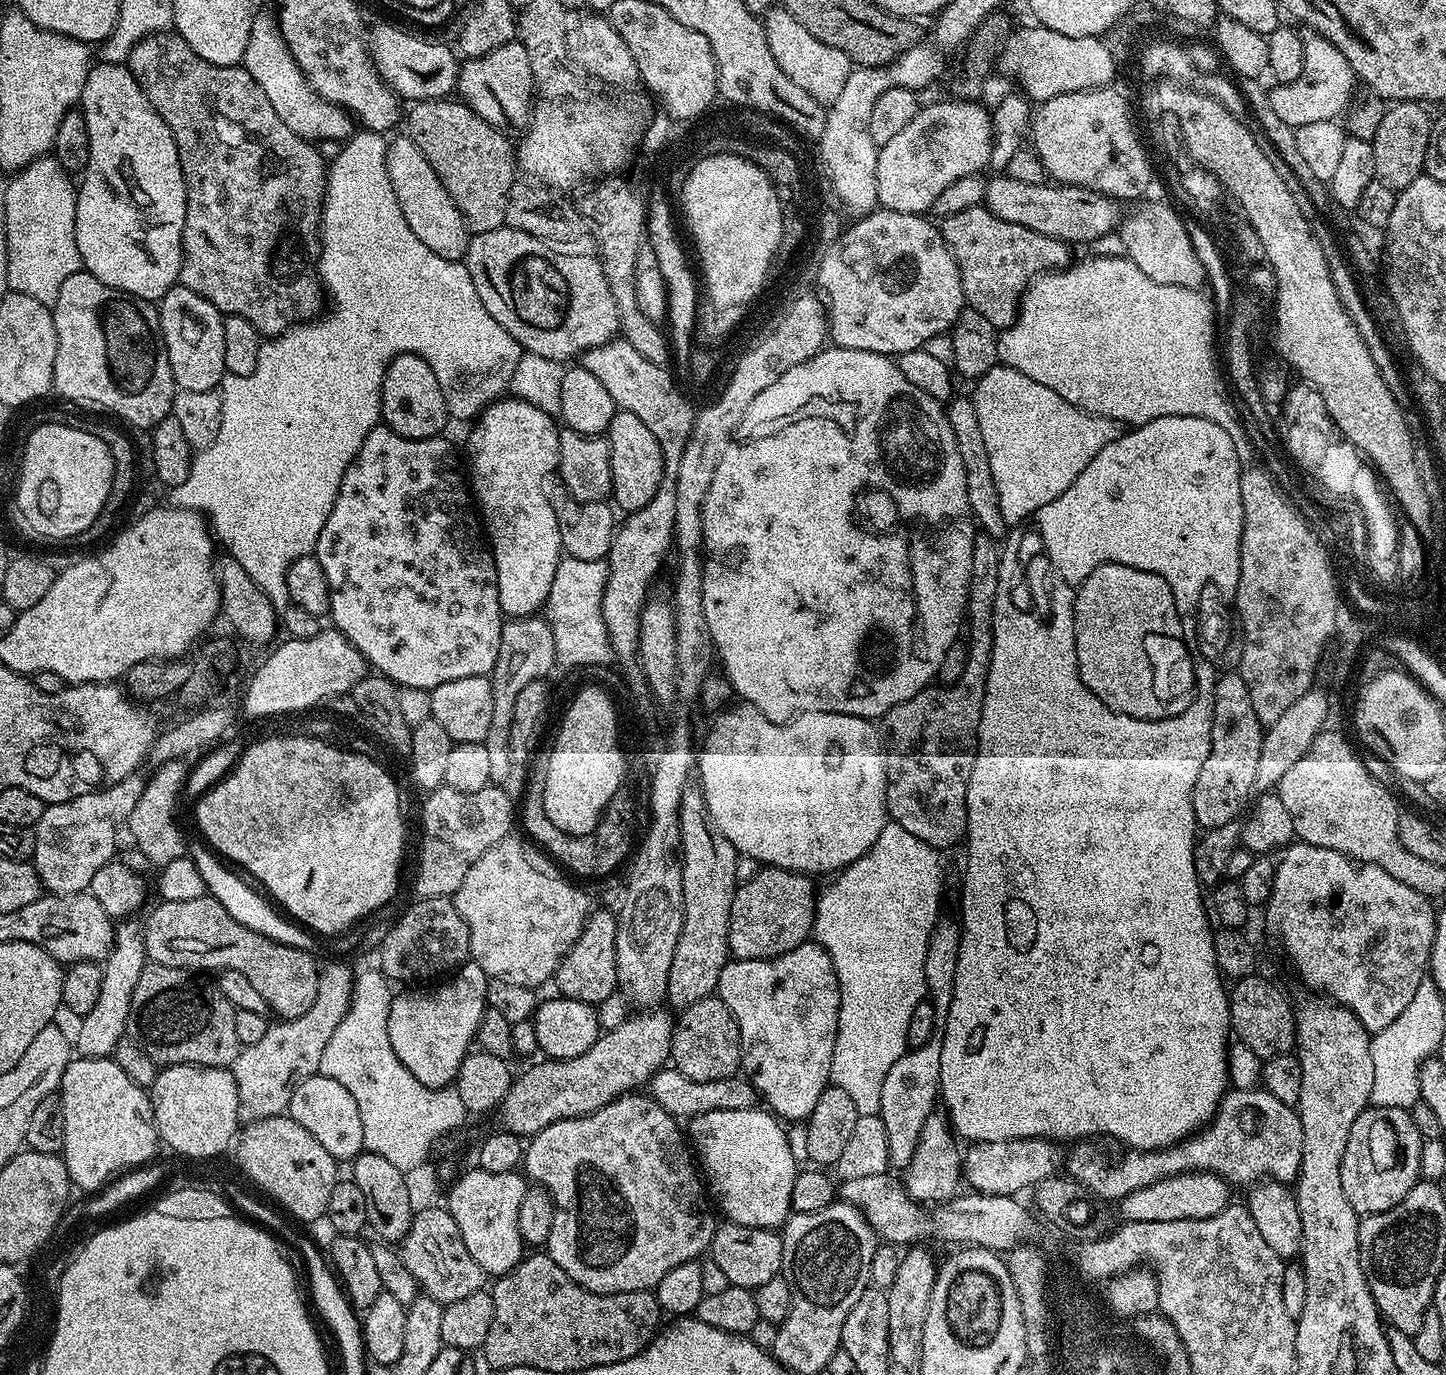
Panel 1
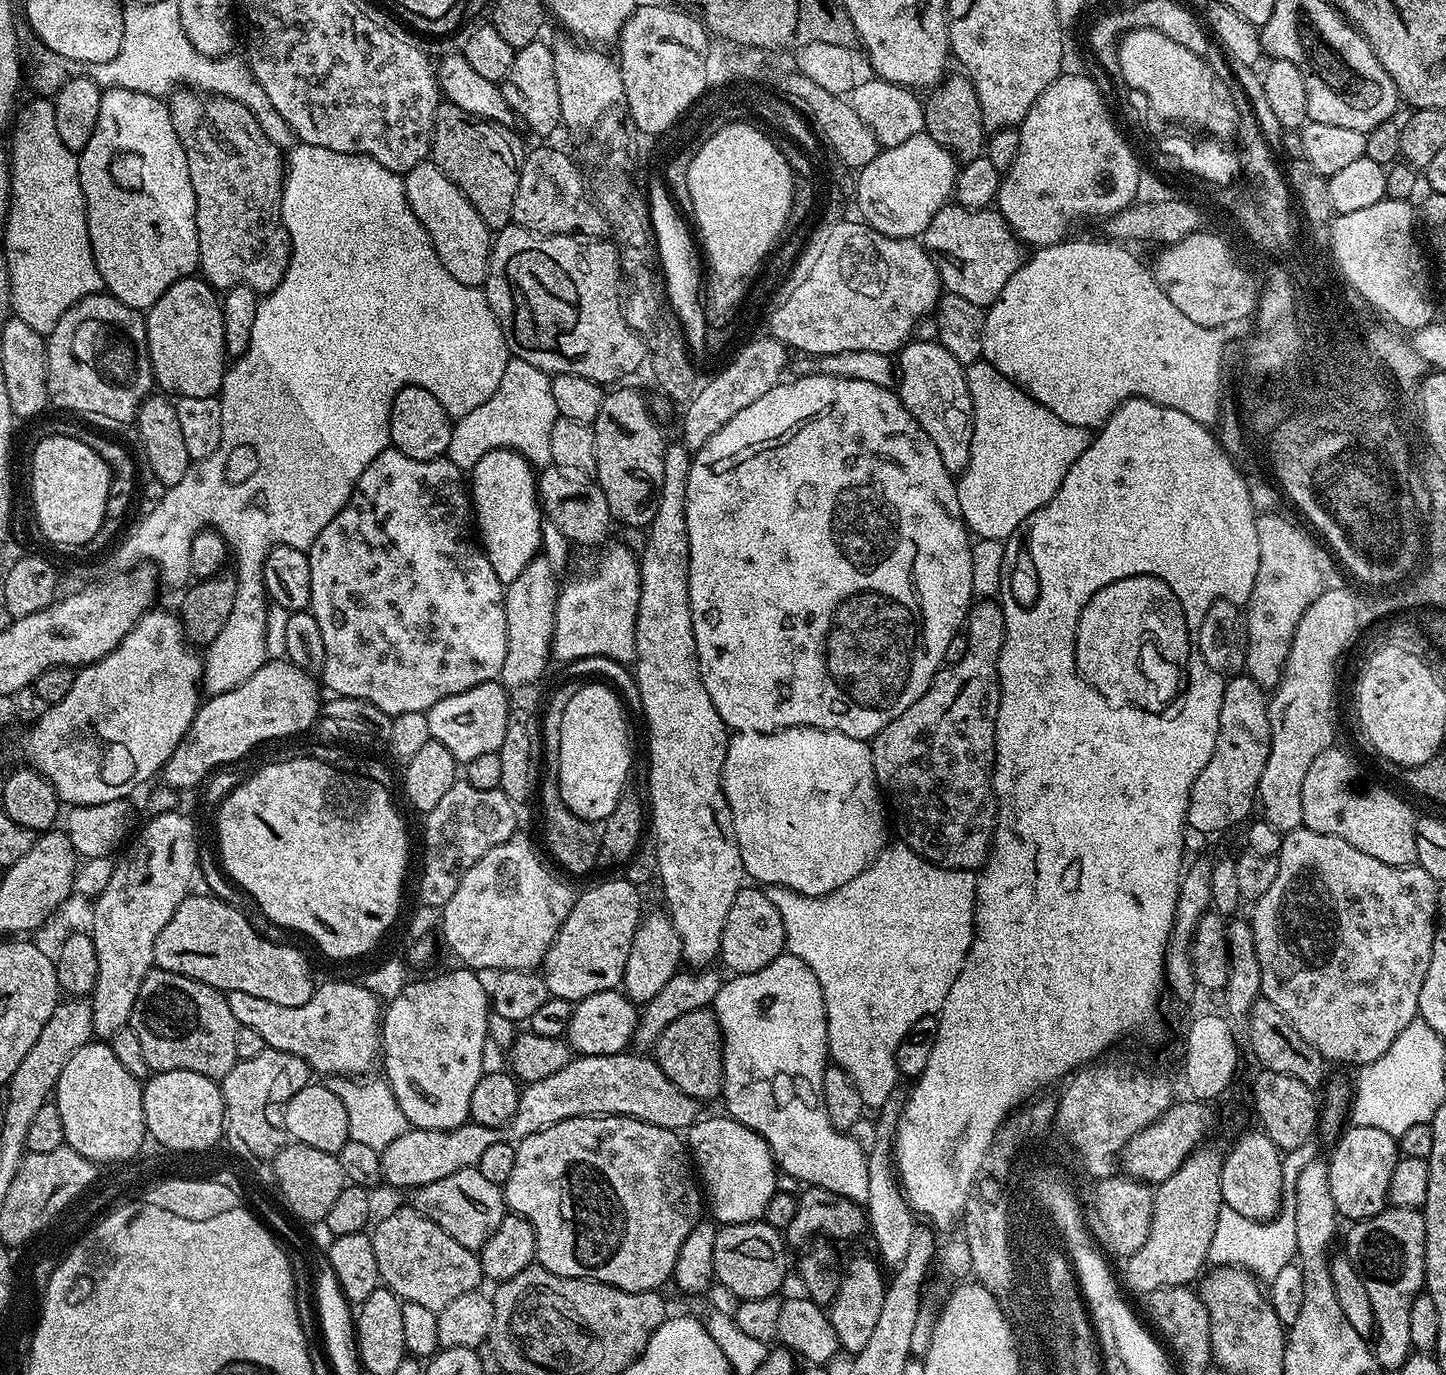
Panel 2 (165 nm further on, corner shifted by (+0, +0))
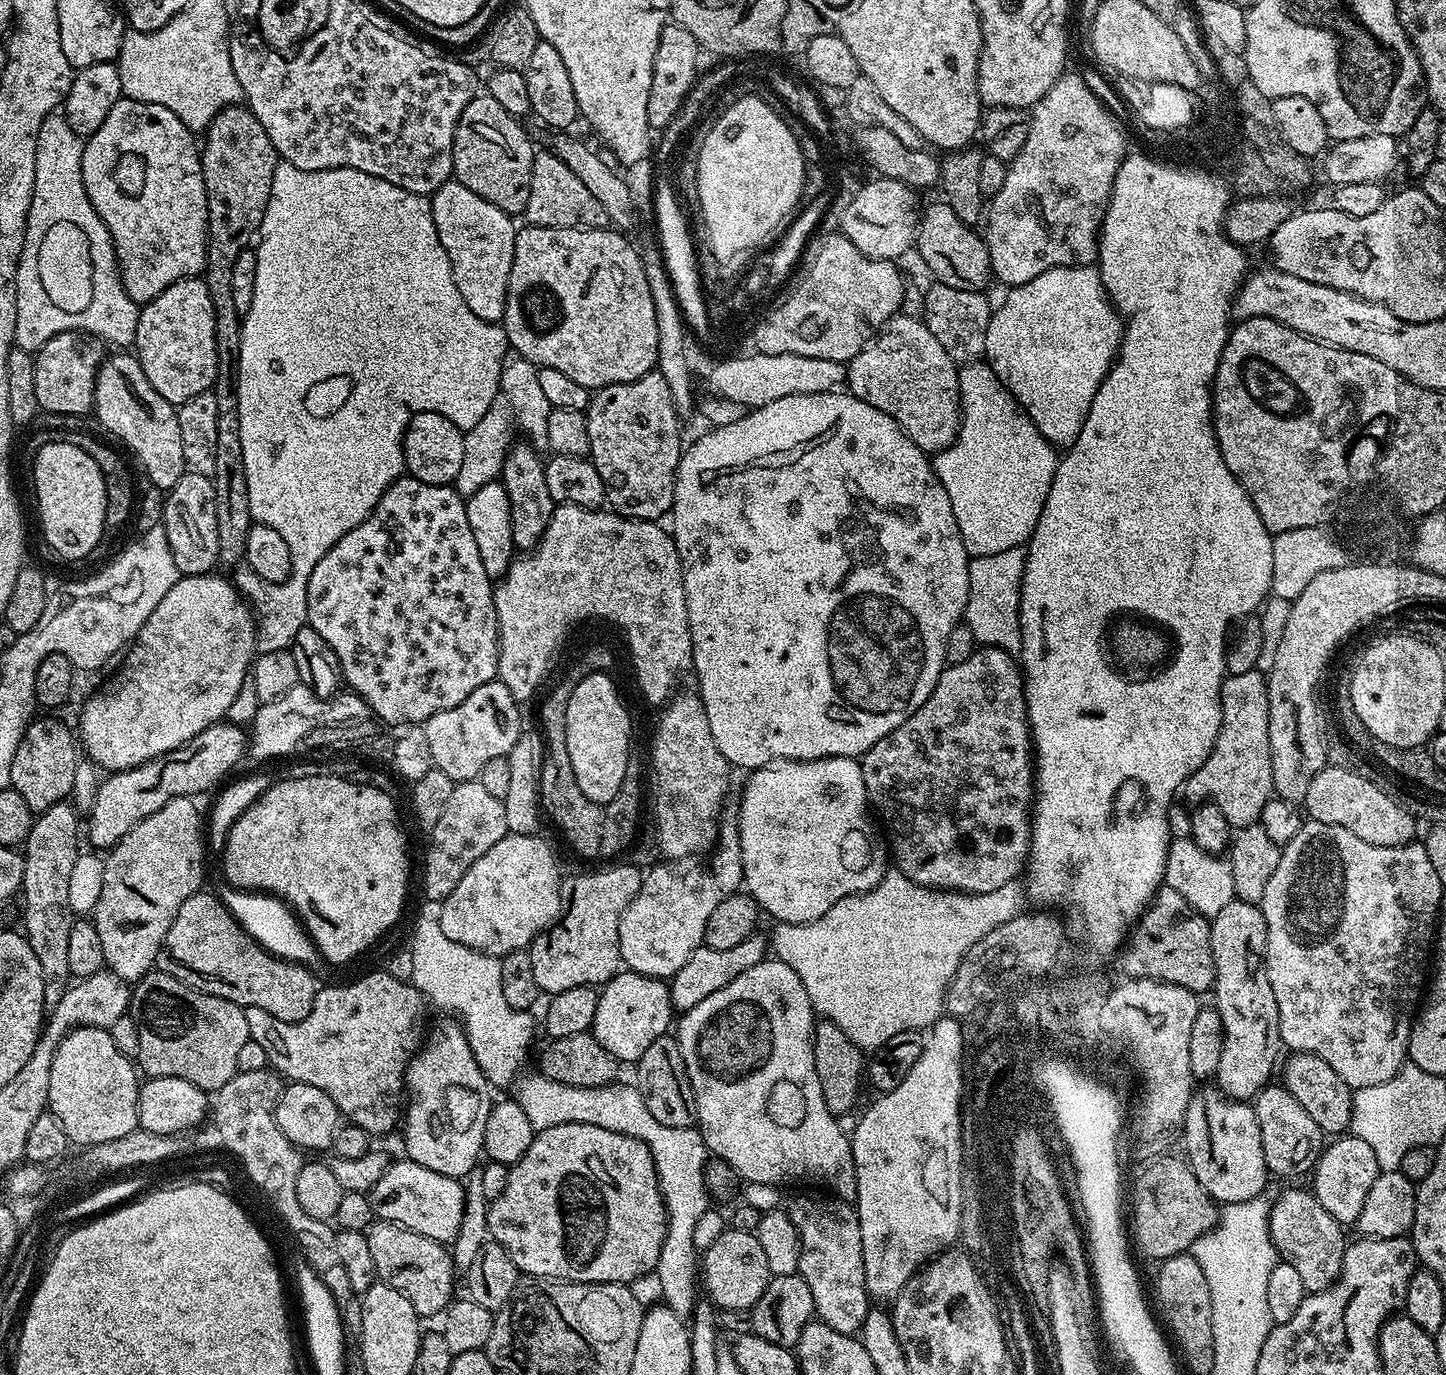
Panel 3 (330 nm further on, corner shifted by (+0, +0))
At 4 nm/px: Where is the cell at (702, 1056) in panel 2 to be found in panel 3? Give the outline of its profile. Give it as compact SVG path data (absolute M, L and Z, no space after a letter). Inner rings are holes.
M665 1034L650 1042L650 1046L646 1046L646 1054L642 1054L642 1058L635 1061L634 1068L637 1080L635 1083L646 1102L646 1110L650 1110L650 1114L654 1114L658 1122L675 1128L690 1128L696 1124L696 1099L675 1035Z

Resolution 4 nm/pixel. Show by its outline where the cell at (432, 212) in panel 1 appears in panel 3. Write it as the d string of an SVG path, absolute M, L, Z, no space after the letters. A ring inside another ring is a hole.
M455 178L447 180L438 190L432 193L432 213L434 214L434 226L438 230L438 238L442 242L442 250L452 263L454 282L458 286L458 294L470 306L473 314L478 314L491 324L503 321L506 310L506 298L508 297L508 283L510 282L510 266L514 262L514 242L518 231L518 224L513 217L507 216L498 206L490 206L486 198L478 198L474 190L466 190L462 182Z

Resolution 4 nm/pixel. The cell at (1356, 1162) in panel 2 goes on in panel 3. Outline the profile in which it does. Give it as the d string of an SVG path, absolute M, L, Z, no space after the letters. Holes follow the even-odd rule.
M1344 1134L1333 1140L1336 1141L1330 1146L1328 1144L1315 1161L1316 1173L1312 1176L1310 1188L1315 1192L1318 1202L1322 1202L1322 1207L1341 1226L1352 1226L1358 1214L1362 1214L1366 1194L1370 1194L1370 1186L1374 1186L1374 1178L1381 1174L1380 1163L1378 1158L1374 1158L1374 1150L1370 1150L1370 1142L1365 1137Z

